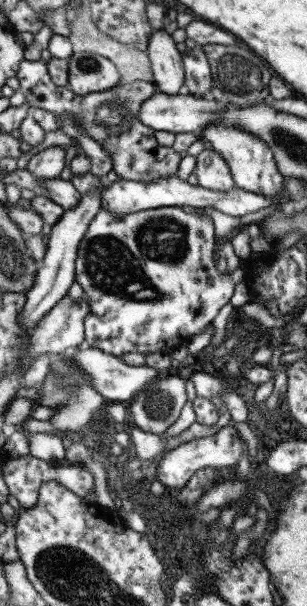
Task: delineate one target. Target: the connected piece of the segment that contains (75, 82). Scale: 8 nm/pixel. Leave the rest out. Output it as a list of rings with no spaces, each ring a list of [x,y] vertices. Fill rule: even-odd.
[[[73,52],[68,58],[67,87],[73,94],[103,92],[118,83],[118,67],[109,58],[91,52]]]

